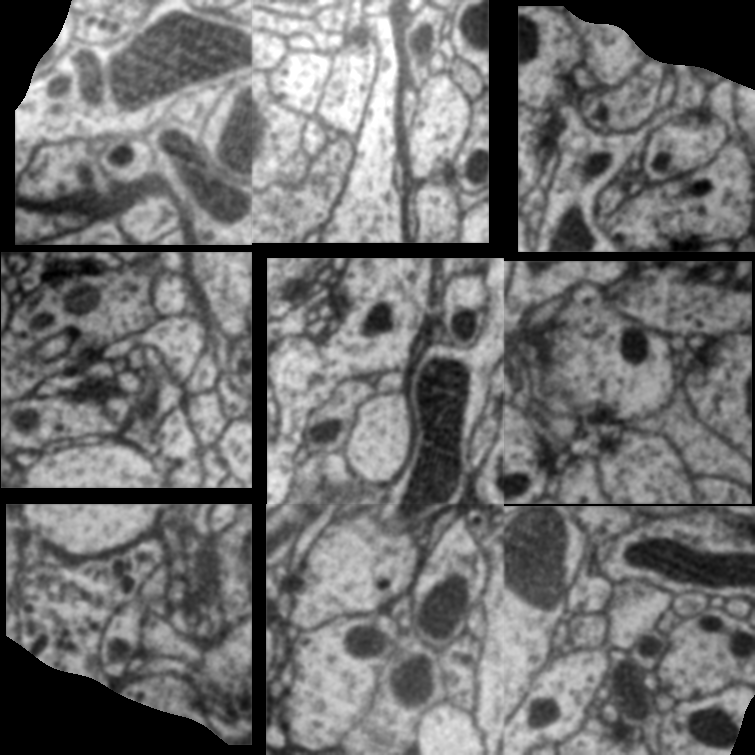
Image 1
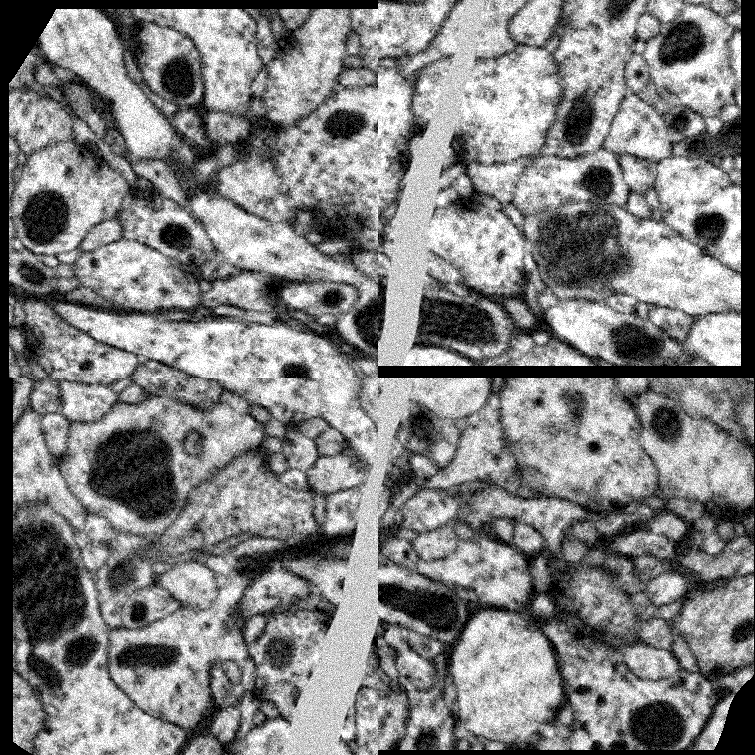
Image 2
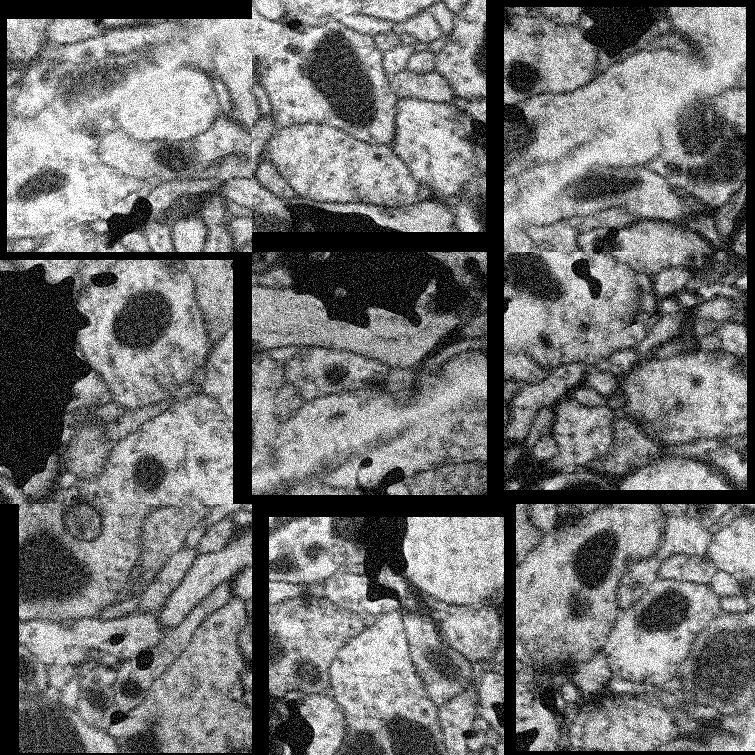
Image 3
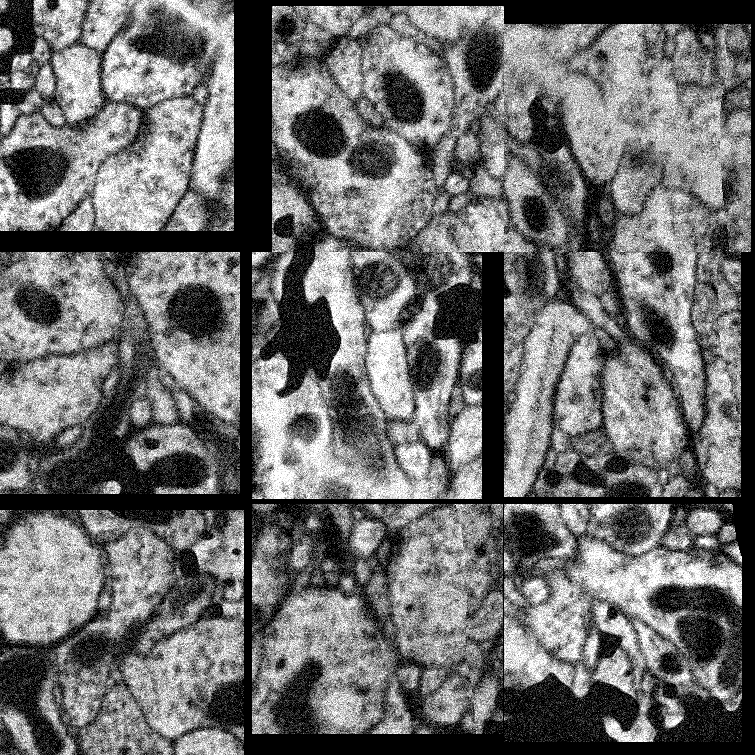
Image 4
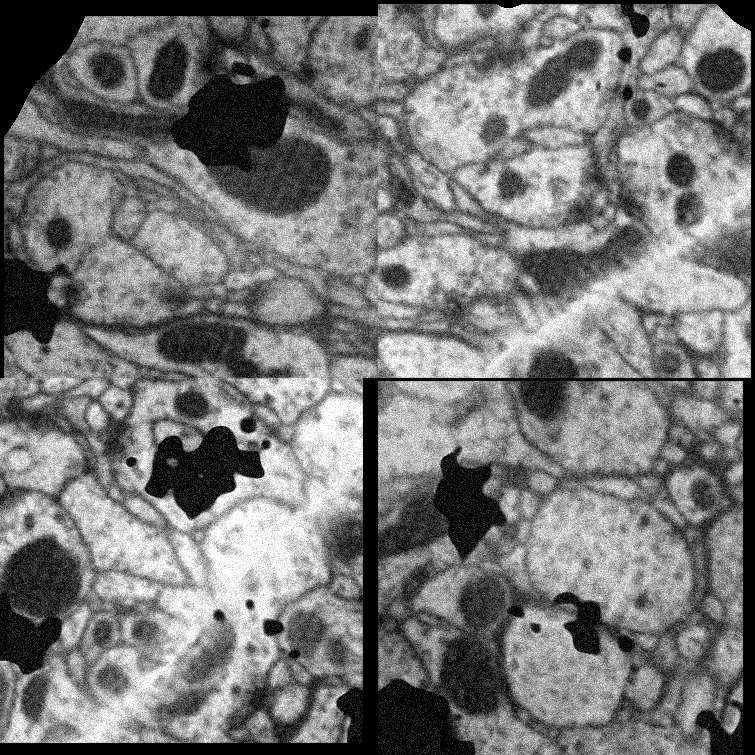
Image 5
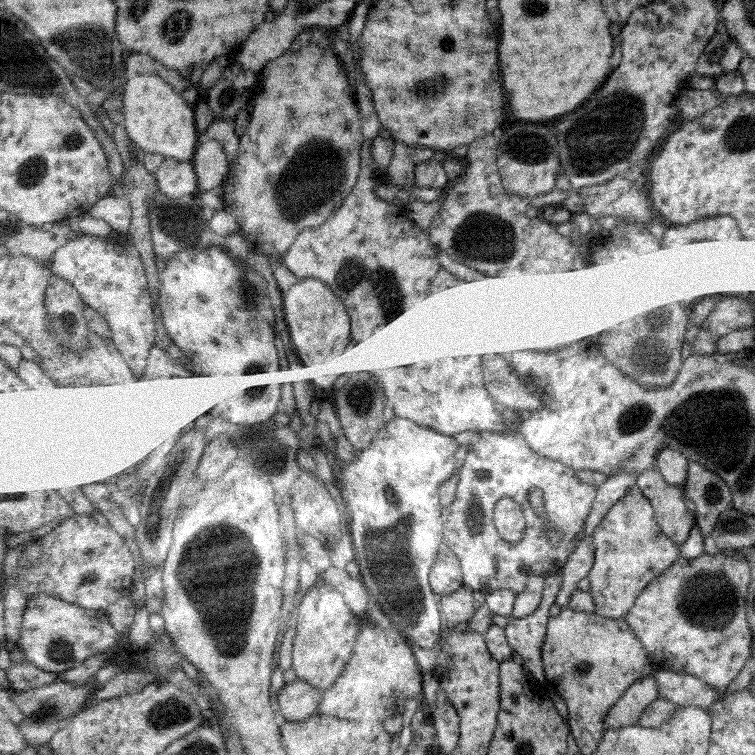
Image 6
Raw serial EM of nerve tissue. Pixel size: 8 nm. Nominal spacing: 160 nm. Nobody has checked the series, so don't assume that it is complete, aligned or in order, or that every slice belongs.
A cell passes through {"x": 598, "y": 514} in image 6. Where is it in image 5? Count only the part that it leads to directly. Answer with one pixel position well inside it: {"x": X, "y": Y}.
{"x": 188, "y": 553}

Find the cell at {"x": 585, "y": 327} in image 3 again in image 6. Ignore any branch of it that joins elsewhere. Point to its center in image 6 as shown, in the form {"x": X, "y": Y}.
{"x": 302, "y": 150}

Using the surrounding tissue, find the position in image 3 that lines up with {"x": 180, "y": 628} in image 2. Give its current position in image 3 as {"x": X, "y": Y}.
{"x": 174, "y": 682}

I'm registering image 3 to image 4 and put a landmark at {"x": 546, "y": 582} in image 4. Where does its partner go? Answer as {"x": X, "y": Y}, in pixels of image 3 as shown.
{"x": 199, "y": 555}

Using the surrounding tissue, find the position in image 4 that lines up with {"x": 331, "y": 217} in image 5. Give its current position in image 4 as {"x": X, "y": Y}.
{"x": 229, "y": 259}

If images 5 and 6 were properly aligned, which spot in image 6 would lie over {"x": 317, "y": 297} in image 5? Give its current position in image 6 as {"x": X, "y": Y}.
{"x": 309, "y": 476}

